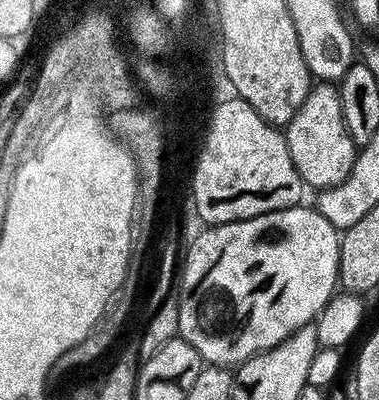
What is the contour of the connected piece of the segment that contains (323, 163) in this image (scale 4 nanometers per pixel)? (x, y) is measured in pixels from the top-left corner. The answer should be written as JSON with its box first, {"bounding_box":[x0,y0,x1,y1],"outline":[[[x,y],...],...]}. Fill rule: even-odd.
{"bounding_box":[284,84,356,191],"outline":[[[311,84],[304,103],[300,103],[296,115],[292,115],[292,119],[285,125],[284,136],[288,143],[288,151],[292,155],[292,163],[296,163],[296,171],[309,188],[311,185],[314,191],[331,189],[333,185],[339,185],[344,183],[344,179],[348,179],[354,166],[356,146],[345,125],[344,113],[341,111],[341,95],[337,84]]]}

